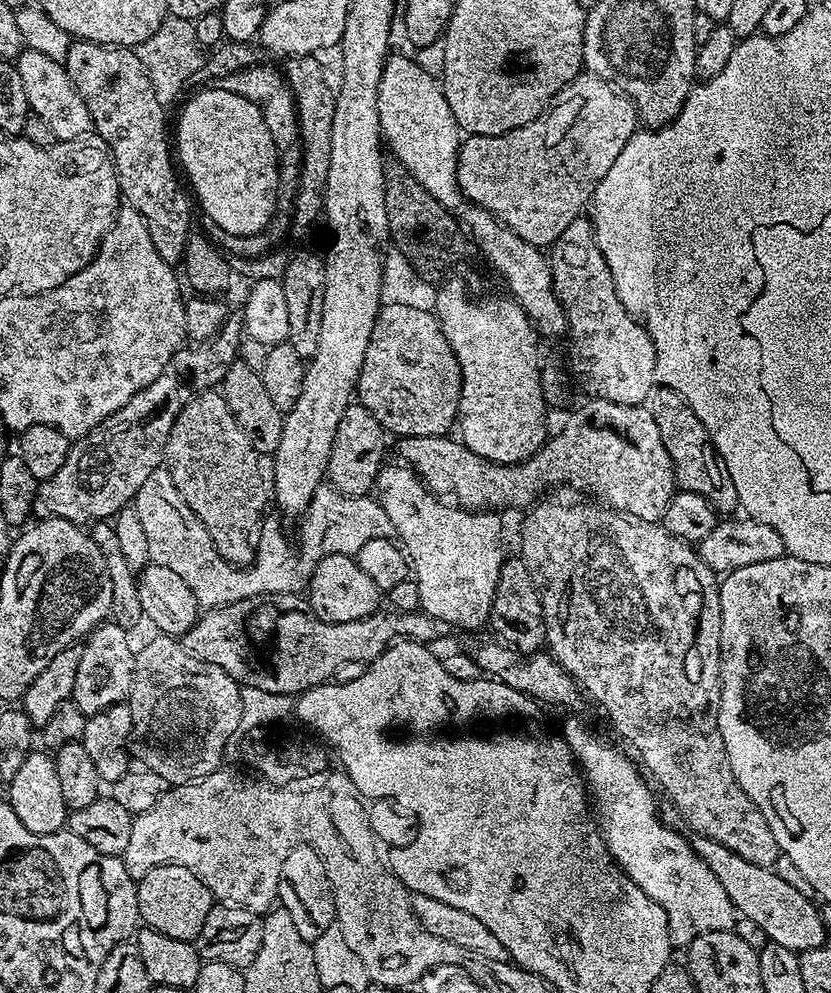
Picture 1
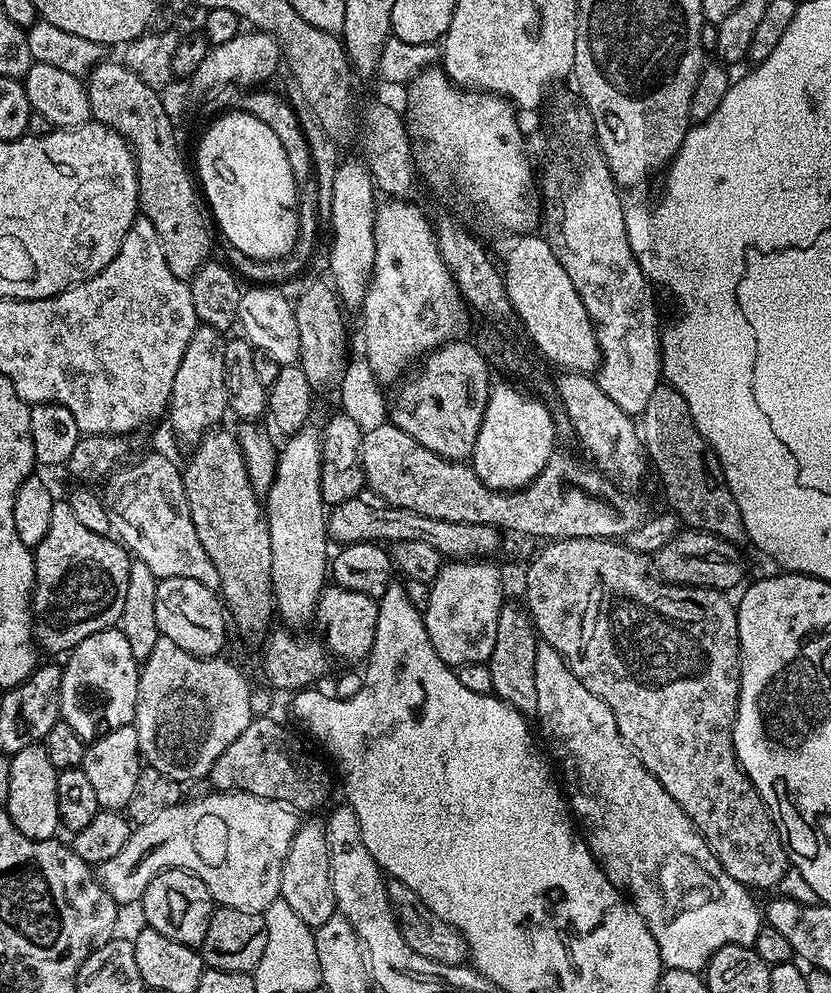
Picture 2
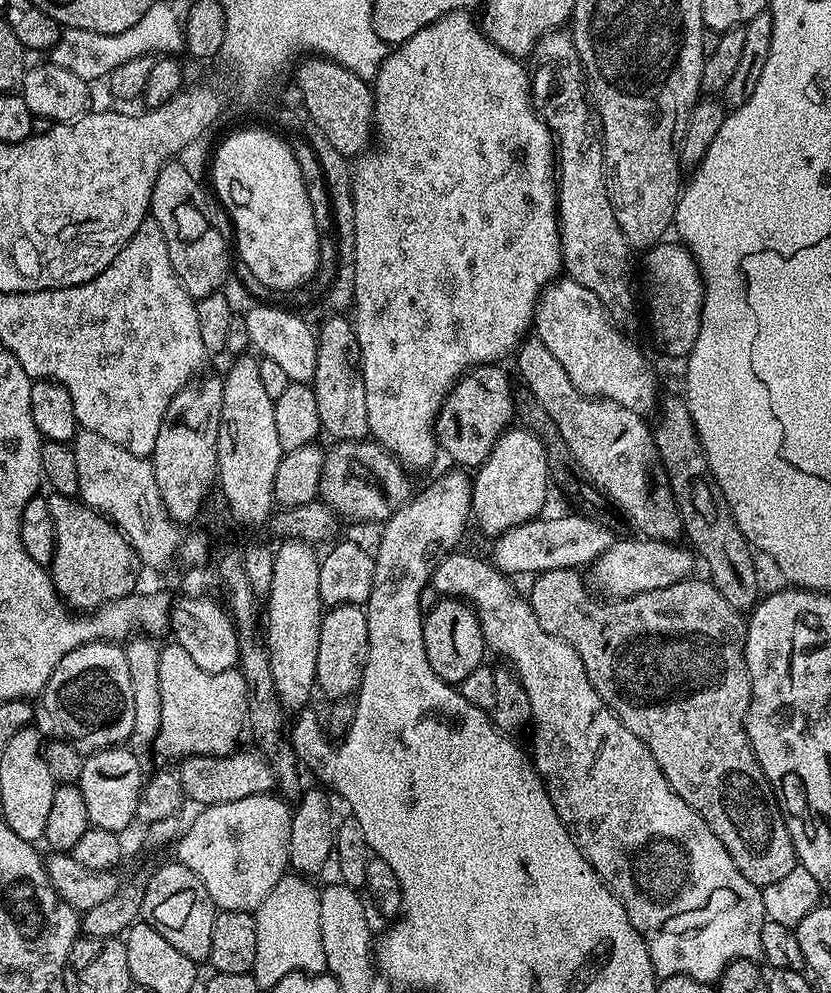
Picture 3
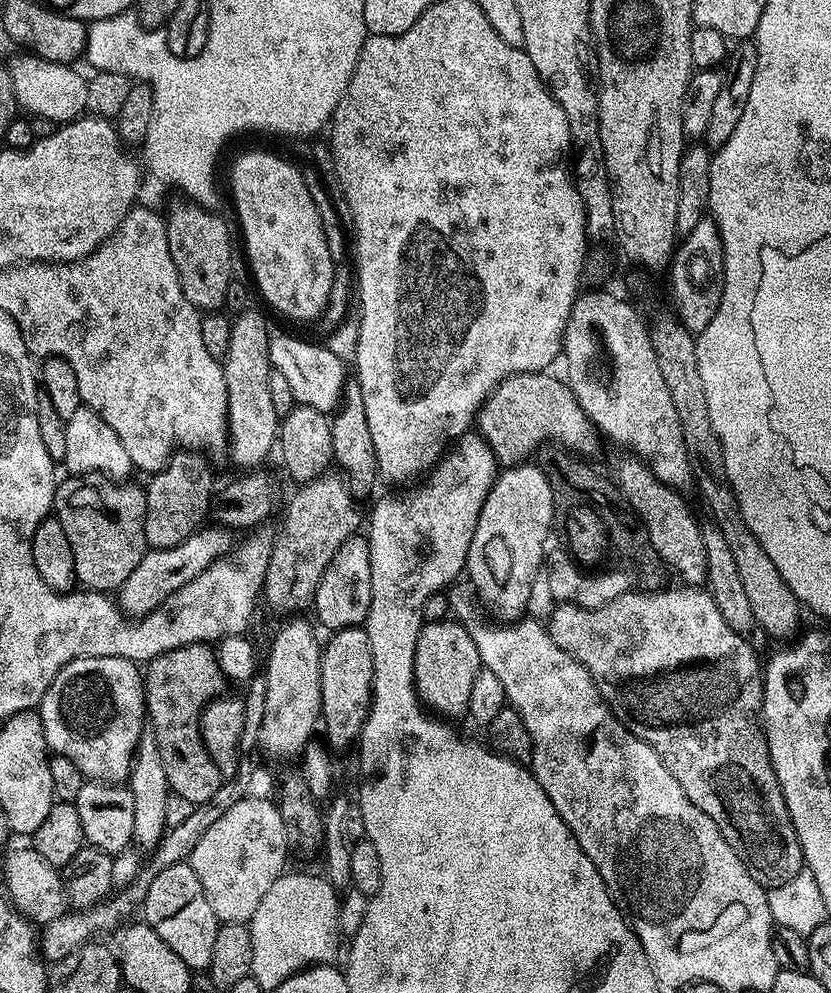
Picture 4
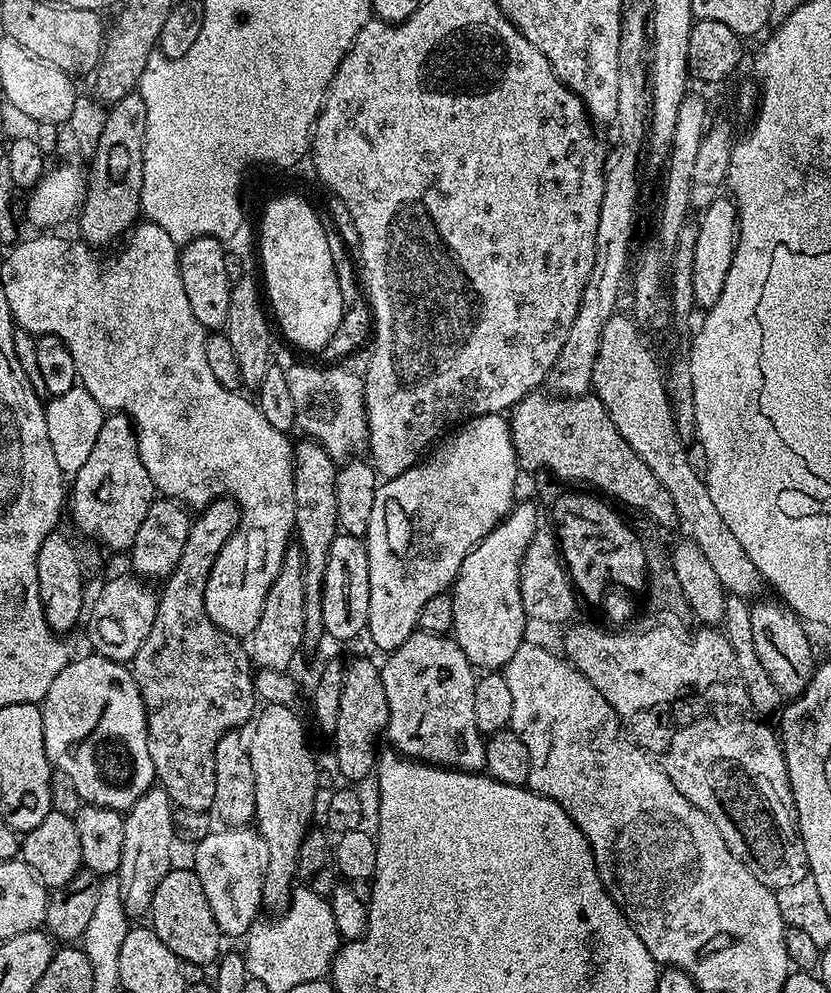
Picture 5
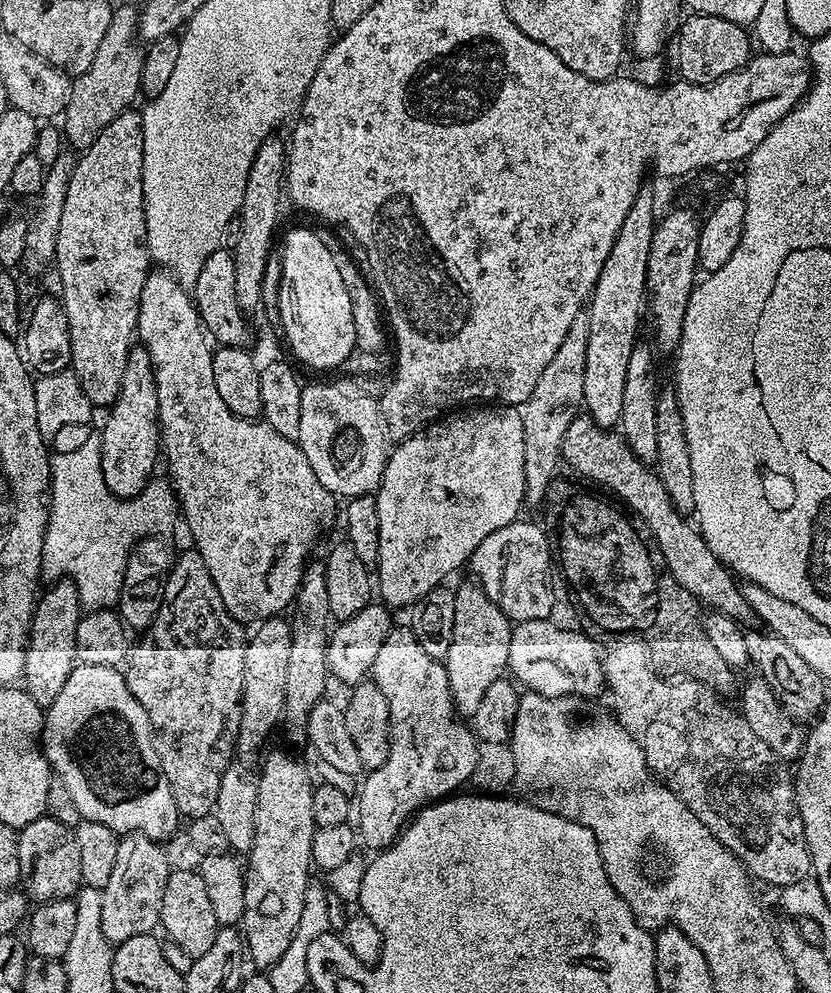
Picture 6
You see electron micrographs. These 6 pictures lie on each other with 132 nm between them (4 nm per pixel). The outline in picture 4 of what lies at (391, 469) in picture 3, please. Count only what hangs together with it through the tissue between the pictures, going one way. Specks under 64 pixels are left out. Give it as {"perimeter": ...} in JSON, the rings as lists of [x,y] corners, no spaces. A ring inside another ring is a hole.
{"perimeter":[[[329,470],[295,490],[284,508],[284,521],[272,540],[262,593],[263,603],[268,603],[276,612],[288,612],[284,614],[303,613],[300,611],[315,601],[330,558],[334,558],[342,542],[357,535],[359,528],[356,527],[360,524],[360,508],[343,475]]]}

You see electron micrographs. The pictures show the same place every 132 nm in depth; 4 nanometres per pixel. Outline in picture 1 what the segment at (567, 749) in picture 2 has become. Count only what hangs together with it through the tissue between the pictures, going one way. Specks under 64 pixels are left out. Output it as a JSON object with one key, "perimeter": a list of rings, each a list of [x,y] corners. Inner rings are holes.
{"perimeter":[[[580,720],[565,722],[562,739],[568,743],[572,757],[582,769],[590,797],[590,808],[598,821],[604,844],[608,847],[608,855],[612,857],[615,867],[623,870],[636,883],[642,894],[654,898],[654,902],[658,902],[658,906],[666,910],[668,933],[673,945],[687,946],[694,938],[698,938],[698,934],[729,931],[738,919],[736,907],[730,902],[726,890],[722,890],[722,882],[714,878],[714,870],[706,866],[703,858],[696,853],[695,847],[691,843],[687,844],[674,829],[667,828],[660,821],[660,816],[656,813],[656,800],[652,797],[653,789],[642,775],[641,769],[635,763],[632,765],[618,749],[611,748],[604,740],[599,740]]]}

